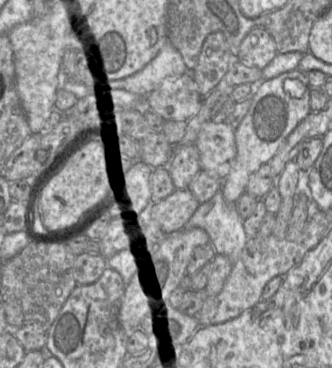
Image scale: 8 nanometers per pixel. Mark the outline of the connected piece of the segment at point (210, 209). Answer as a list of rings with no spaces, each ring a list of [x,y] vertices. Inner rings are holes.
[[[219,190],[211,199],[201,203],[196,209],[193,216],[186,223],[184,228],[202,228],[207,231],[210,242],[216,254],[223,254],[228,257],[232,265],[239,258],[247,240],[248,236],[243,226],[244,219],[238,214],[235,205],[229,203]]]

